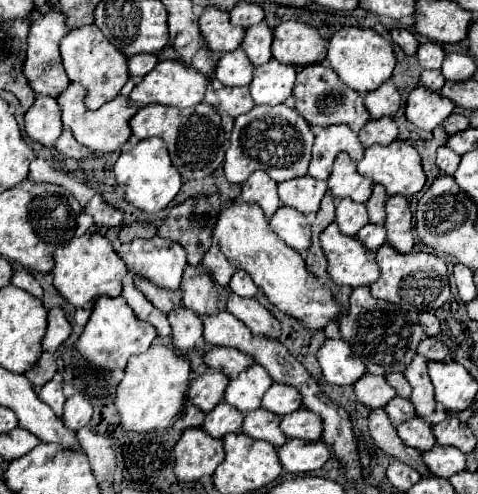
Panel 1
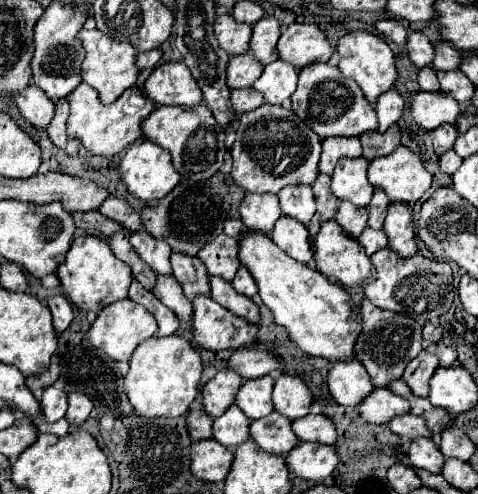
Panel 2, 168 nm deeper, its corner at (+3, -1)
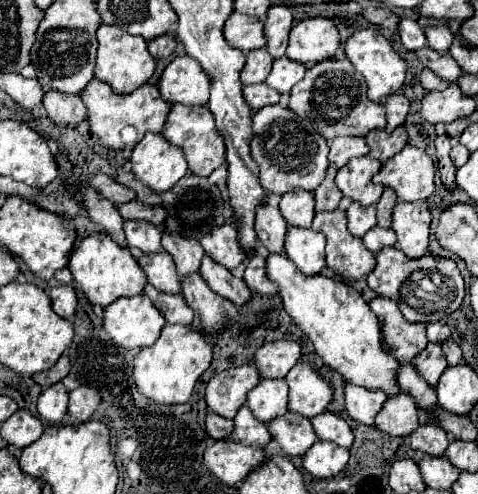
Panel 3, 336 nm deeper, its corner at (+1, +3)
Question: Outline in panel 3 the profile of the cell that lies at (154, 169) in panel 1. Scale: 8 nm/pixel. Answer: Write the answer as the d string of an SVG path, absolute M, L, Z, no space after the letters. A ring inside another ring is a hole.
M147 132L133 148L131 164L135 176L155 192L173 188L187 174L185 154L169 144L163 134Z

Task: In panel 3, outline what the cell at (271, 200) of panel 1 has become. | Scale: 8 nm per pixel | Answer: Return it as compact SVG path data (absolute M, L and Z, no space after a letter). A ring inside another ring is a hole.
M263 204L261 208L257 208L255 230L257 230L257 238L271 254L285 254L283 244L287 234L287 222L277 208L269 204Z

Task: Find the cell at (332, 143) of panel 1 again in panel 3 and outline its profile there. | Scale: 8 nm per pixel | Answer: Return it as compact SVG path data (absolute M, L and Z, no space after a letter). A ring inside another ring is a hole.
M337 138L331 142L329 162L333 162L337 168L343 168L347 160L365 156L369 152L369 146L365 144L365 138Z

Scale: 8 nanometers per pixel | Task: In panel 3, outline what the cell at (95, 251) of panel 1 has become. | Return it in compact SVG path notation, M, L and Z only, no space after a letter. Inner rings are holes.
M91 234L85 240L77 242L69 258L69 270L75 282L81 284L81 290L89 298L89 302L103 308L121 296L143 294L143 288L147 284L145 272L141 270L129 248L117 246L117 242L113 242L109 234Z

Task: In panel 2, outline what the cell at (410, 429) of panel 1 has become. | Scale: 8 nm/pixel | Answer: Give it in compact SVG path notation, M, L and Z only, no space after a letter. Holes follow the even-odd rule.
M431 438L411 440L407 456L409 456L409 460L411 460L413 466L425 468L425 470L435 472L435 474L441 472L441 466L443 466L443 462L445 462L443 454L439 452L439 448L435 446L435 442L433 442Z

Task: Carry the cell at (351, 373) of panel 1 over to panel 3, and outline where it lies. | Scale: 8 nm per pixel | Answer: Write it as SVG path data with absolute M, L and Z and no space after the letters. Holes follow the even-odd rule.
M353 384L345 386L347 412L353 420L357 420L365 426L375 426L375 416L377 416L377 412L381 412L385 400L387 400L387 396L381 390L373 392L369 388L353 386Z

